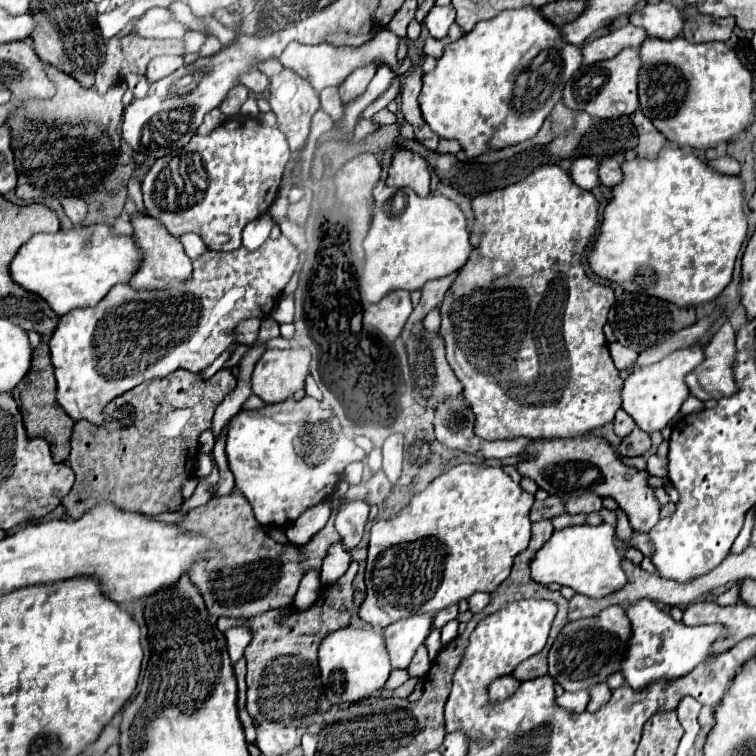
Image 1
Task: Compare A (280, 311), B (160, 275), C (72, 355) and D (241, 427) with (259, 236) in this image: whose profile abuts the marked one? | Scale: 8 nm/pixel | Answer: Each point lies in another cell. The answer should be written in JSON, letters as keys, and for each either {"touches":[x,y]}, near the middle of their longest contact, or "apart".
{"A":"apart","B":"apart","C":{"touches":[255,248]},"D":"apart"}

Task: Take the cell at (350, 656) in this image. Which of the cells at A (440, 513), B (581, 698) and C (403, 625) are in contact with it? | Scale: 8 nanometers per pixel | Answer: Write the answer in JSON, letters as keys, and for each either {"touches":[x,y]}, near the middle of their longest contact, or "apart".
{"A":{"touches":[375,627]},"B":"apart","C":{"touches":[386,649]}}

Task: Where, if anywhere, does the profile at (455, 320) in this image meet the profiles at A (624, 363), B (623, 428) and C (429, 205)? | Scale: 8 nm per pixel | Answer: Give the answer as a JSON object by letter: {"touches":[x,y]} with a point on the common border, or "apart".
{"A":{"touches":[611,358]},"B":{"touches":[614,415]},"C":{"touches":[472,249]}}

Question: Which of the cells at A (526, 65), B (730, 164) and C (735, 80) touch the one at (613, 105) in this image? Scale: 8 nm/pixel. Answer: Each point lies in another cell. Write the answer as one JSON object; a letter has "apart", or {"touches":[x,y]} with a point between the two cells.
{"A":{"touches":[567,80]},"B":"apart","C":{"touches":[638,77]}}

